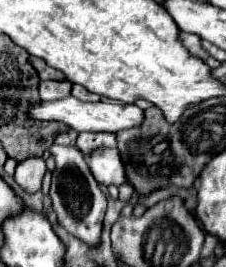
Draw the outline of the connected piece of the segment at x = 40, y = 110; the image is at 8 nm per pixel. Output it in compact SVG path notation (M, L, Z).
M68 97L68 99L60 99L60 101L40 101L36 105L32 105L30 109L30 117L32 119L40 119L40 121L60 121L76 131L108 131L108 133L118 133L122 129L132 129L132 127L140 127L144 123L144 111L136 105L128 105L128 103L82 103L76 97Z

